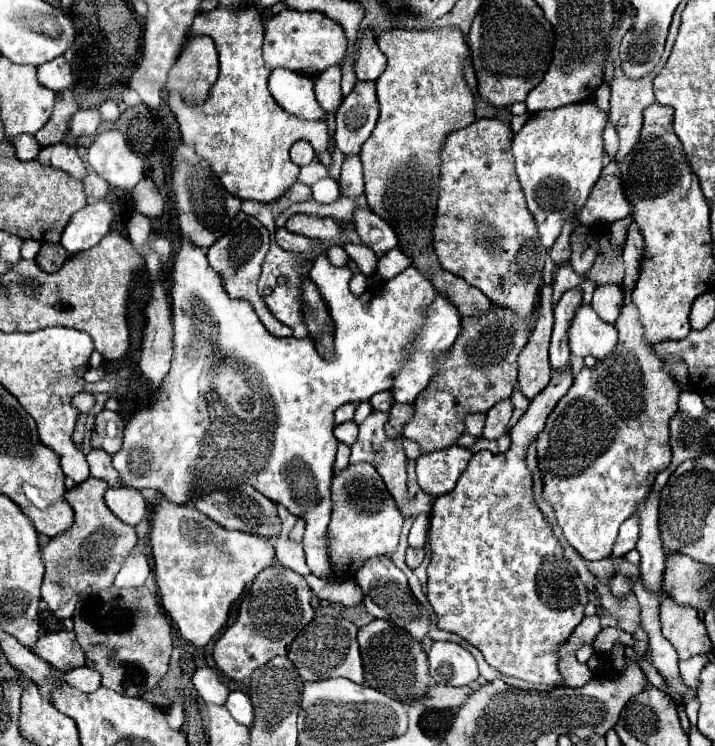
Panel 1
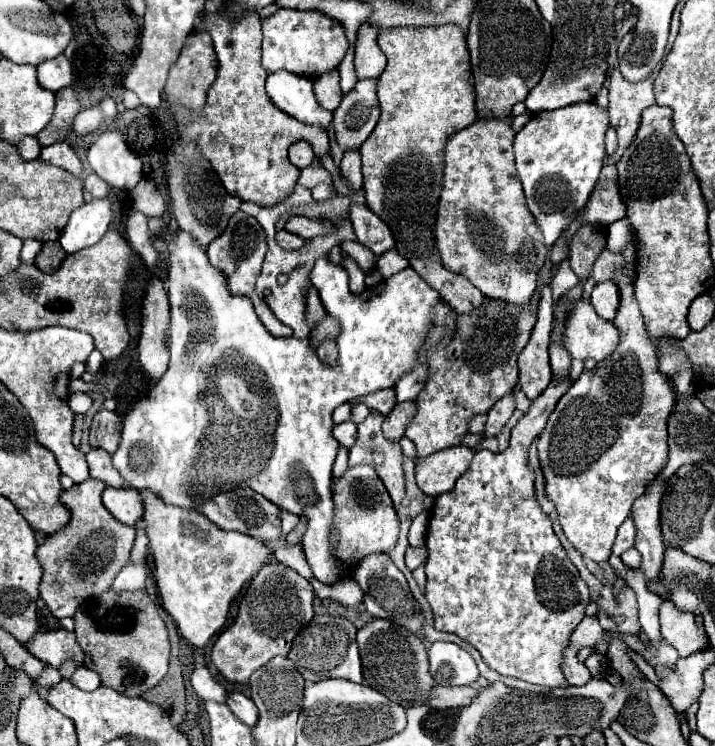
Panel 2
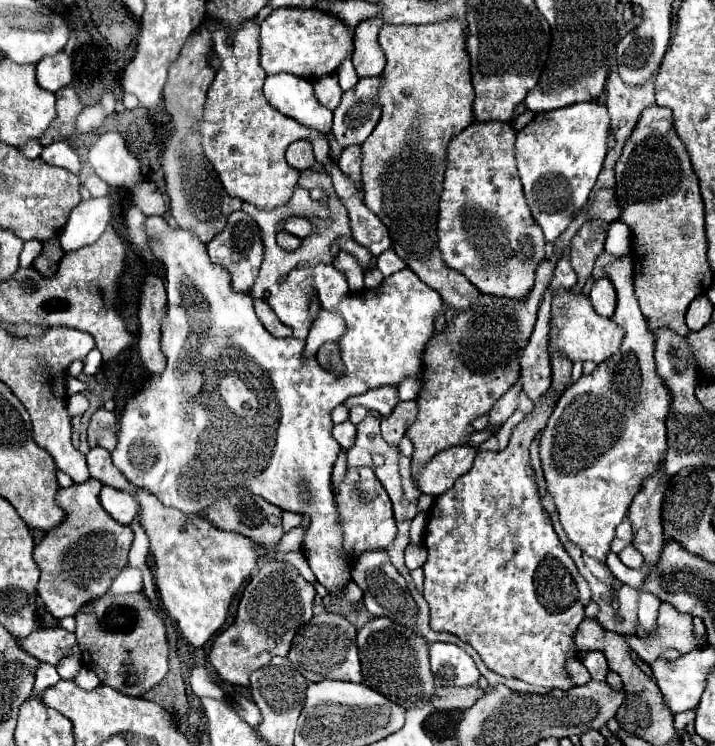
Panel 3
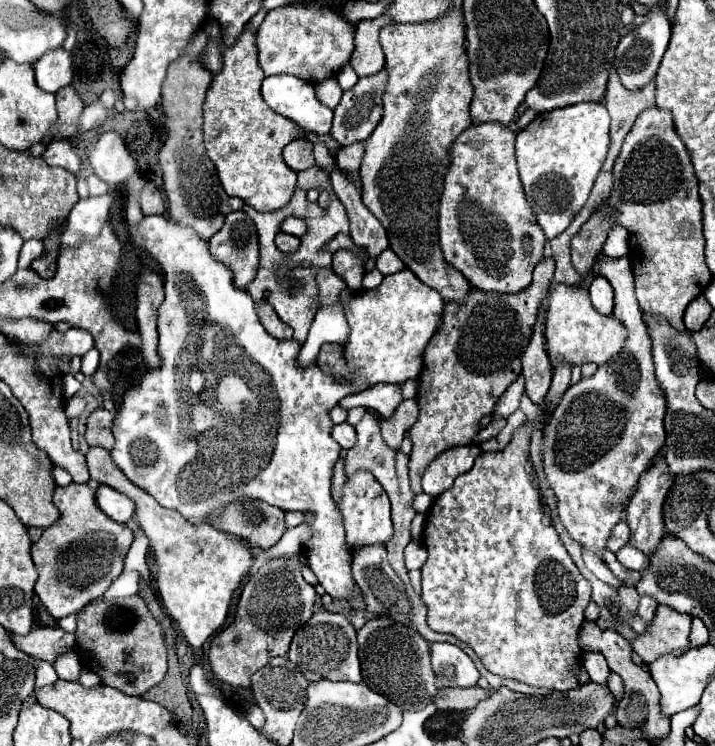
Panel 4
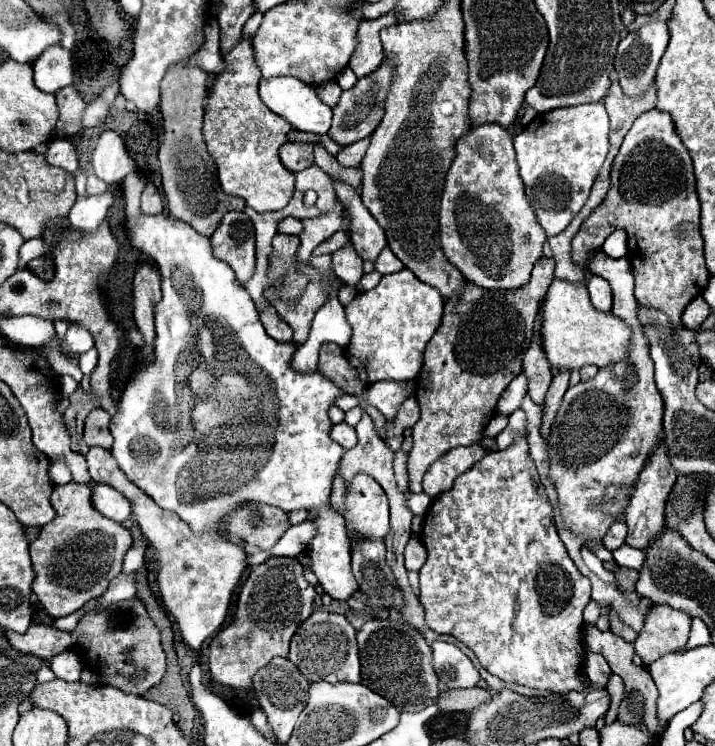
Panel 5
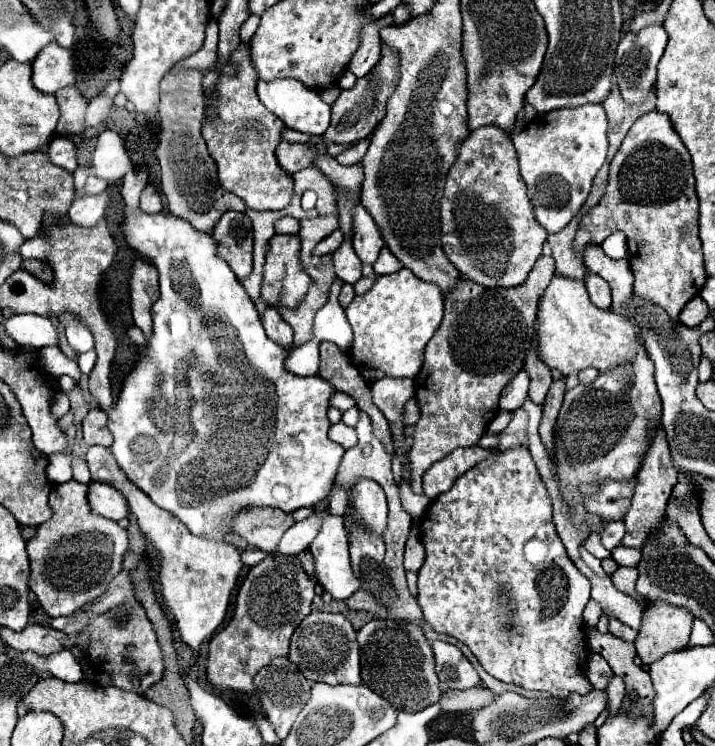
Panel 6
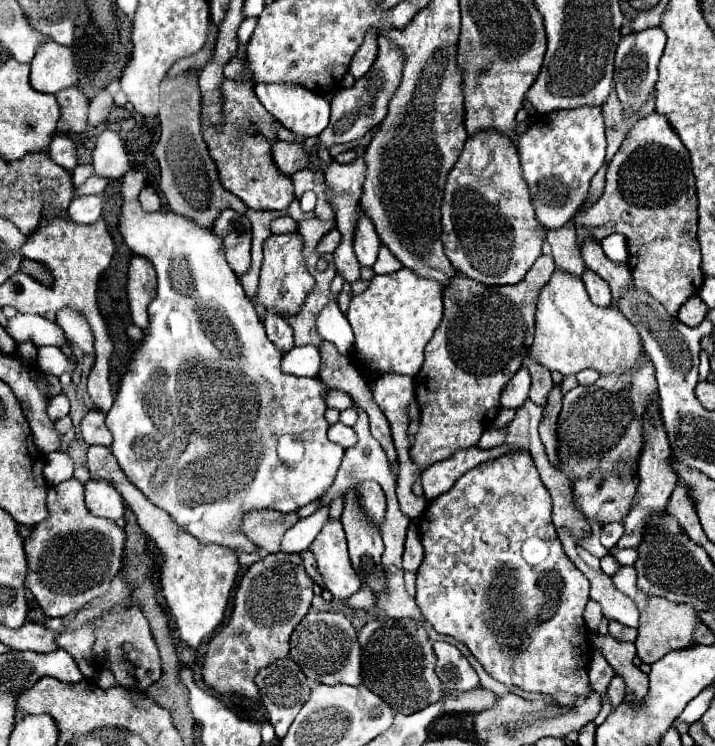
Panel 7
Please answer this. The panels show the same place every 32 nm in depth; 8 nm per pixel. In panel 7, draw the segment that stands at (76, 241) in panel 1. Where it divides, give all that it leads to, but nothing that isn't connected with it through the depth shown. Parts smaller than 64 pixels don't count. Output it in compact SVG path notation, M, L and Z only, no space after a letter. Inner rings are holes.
M76 196L68 208L68 216L76 224L94 224L102 216L104 196Z

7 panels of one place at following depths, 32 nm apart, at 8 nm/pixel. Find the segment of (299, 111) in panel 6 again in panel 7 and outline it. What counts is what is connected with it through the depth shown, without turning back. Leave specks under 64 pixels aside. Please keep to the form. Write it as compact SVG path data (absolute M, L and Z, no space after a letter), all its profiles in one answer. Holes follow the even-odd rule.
M270 82L270 84L256 84L256 94L258 94L258 100L262 102L262 106L276 118L282 122L284 128L300 134L300 136L318 136L326 126L328 126L328 116L330 116L330 110L328 110L328 102L300 86L300 84L292 84L292 82Z

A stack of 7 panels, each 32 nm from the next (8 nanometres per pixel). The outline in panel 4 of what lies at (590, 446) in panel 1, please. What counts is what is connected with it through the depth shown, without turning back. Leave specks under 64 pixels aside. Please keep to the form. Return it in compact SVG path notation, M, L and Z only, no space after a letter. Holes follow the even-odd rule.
M628 256L616 260L604 260L596 264L598 272L606 276L612 284L616 294L614 304L614 318L626 326L628 338L624 348L616 360L610 360L598 366L596 374L590 378L580 378L578 384L572 384L568 392L564 392L560 404L552 412L552 420L542 430L544 444L544 472L550 482L550 488L556 496L558 514L566 528L566 532L582 544L594 556L600 556L606 550L606 542L612 534L612 528L624 518L626 502L634 496L638 488L640 476L654 464L658 454L664 450L664 414L666 414L666 396L654 376L654 362L652 362L652 340L646 332L646 324L642 320L642 312L638 300L634 296L634 280L632 280L632 262Z

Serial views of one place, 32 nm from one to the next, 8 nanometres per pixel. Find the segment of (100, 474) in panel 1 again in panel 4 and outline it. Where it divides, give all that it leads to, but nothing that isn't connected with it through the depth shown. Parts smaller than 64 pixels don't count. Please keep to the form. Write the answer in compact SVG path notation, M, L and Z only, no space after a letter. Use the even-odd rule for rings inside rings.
M90 448L86 460L90 476L94 480L112 486L136 500L136 518L140 522L140 528L150 538L150 548L156 556L156 584L164 610L178 624L186 642L194 648L200 648L224 624L234 590L254 566L250 544L244 538L216 530L212 524L200 524L196 528L180 512L162 508L148 492L134 486L116 468L108 450Z

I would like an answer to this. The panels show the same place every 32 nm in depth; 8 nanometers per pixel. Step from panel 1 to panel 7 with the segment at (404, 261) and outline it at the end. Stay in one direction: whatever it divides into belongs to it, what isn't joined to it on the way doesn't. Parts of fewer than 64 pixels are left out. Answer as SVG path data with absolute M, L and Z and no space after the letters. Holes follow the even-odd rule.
M382 246L380 254L378 254L378 260L372 266L372 270L376 274L392 274L392 272L398 272L400 268L402 268L400 260L396 260L396 256L392 256L392 252L388 252L386 246Z

